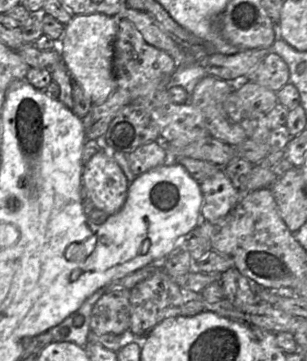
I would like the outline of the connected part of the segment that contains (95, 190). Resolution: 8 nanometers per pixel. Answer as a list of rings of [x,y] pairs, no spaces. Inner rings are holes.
[[[99,152],[84,165],[82,185],[95,208],[110,216],[123,208],[130,182],[110,154]]]

